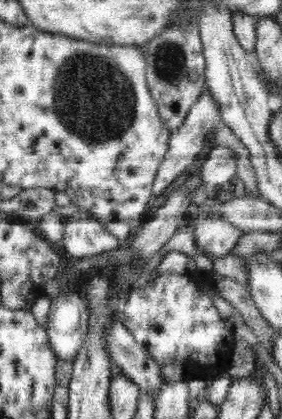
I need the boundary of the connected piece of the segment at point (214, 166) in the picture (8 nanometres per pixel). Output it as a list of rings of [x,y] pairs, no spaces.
[[[217,144],[203,160],[200,179],[213,188],[222,184],[236,184],[235,158],[233,151]]]

